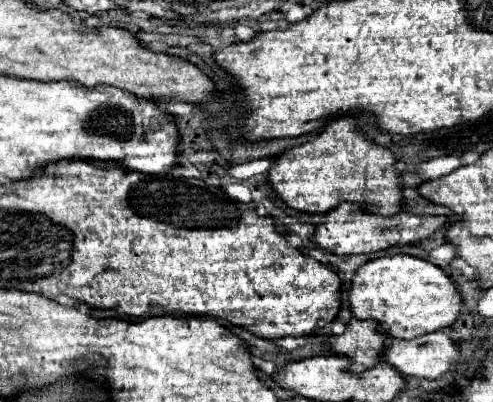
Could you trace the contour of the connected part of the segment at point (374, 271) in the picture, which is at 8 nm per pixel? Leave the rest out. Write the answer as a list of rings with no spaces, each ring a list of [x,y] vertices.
[[[384,255],[364,263],[350,285],[348,305],[356,319],[372,319],[392,339],[444,331],[462,311],[462,297],[450,277],[436,265],[410,255]]]

